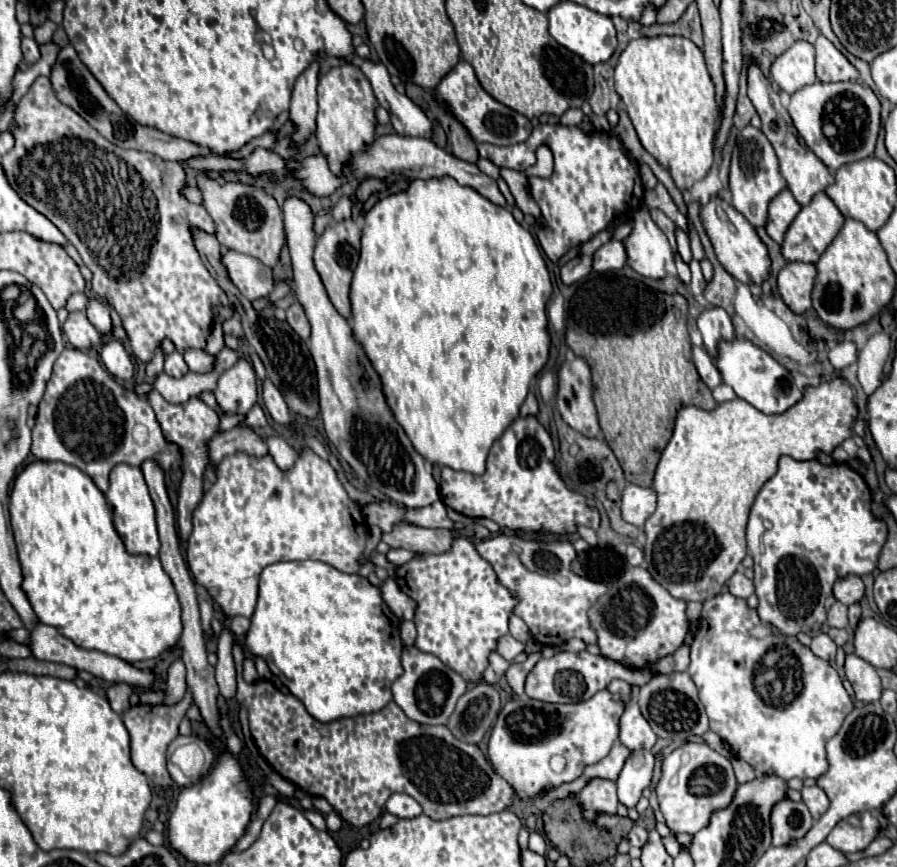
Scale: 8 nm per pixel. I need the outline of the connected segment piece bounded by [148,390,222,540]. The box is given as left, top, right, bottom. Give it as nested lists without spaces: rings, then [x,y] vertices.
[[[155,390],[149,394],[148,401],[156,414],[156,420],[162,428],[166,442],[176,444],[180,448],[180,466],[182,466],[182,482],[178,490],[178,530],[182,540],[190,536],[192,530],[192,512],[196,504],[200,504],[204,496],[204,482],[206,482],[206,468],[210,466],[210,448],[208,442],[220,434],[218,414],[208,408],[200,398],[190,398],[184,404],[167,404],[166,400]]]

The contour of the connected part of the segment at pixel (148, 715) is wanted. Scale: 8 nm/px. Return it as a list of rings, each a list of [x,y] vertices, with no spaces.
[[[188,692],[184,696],[184,700],[178,702],[176,706],[148,706],[148,704],[140,704],[140,706],[130,706],[126,712],[122,712],[124,726],[126,726],[128,734],[130,734],[132,762],[154,784],[168,786],[172,782],[172,778],[170,778],[170,774],[166,770],[166,748],[178,736],[178,724],[184,718],[184,714],[186,714],[190,704],[192,704],[192,696]]]

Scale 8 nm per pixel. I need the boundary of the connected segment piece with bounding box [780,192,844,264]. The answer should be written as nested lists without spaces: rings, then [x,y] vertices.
[[[818,192],[812,198],[812,202],[798,212],[798,216],[792,220],[788,232],[784,234],[784,242],[780,248],[782,256],[788,262],[810,262],[810,264],[818,262],[822,252],[828,248],[828,244],[834,240],[834,236],[842,228],[842,222],[844,222],[844,216],[834,206],[834,202],[824,192]]]

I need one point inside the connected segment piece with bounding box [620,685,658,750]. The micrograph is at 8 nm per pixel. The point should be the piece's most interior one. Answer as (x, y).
(635, 733)

